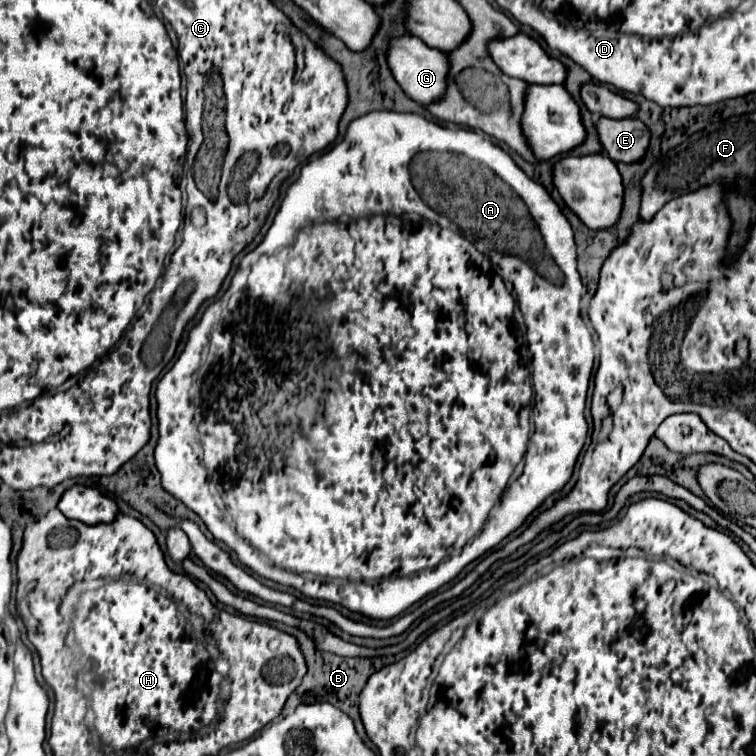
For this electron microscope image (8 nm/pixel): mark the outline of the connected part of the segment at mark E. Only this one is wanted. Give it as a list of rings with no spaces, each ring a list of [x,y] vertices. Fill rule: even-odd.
[[[601,118],[597,122],[597,130],[607,156],[615,162],[625,164],[639,162],[649,148],[651,132],[637,118],[625,118],[625,120]]]

